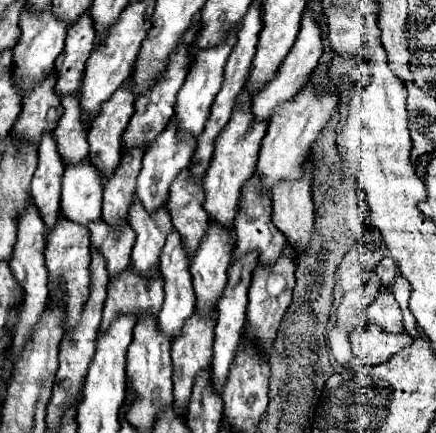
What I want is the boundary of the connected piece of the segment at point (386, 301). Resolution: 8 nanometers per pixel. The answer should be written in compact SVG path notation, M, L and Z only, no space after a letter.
M380 293L376 301L366 311L368 323L380 325L384 331L402 331L402 311L396 303L396 299L388 293Z

